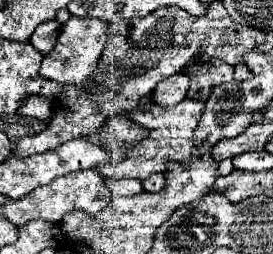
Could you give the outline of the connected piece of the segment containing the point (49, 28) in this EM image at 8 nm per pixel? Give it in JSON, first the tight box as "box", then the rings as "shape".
{"box":[31,20,61,54],"shape":[[[49,20],[49,22],[39,24],[39,26],[35,28],[35,32],[31,34],[31,44],[33,44],[41,54],[47,54],[47,52],[55,46],[59,28],[61,28],[61,24],[59,24],[57,20]]]}

